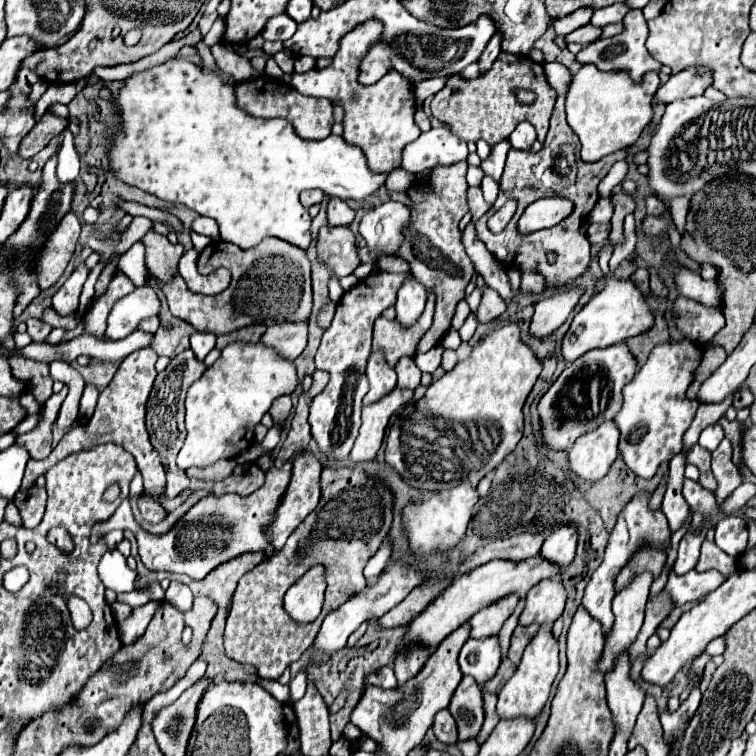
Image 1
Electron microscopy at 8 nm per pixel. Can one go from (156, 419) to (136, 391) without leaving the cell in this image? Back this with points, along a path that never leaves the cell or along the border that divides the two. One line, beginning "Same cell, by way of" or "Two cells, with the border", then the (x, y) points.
Two cells, with the border (158, 374), (146, 405), (146, 429), (153, 448), (160, 454), (160, 459), (166, 472), (166, 491)

